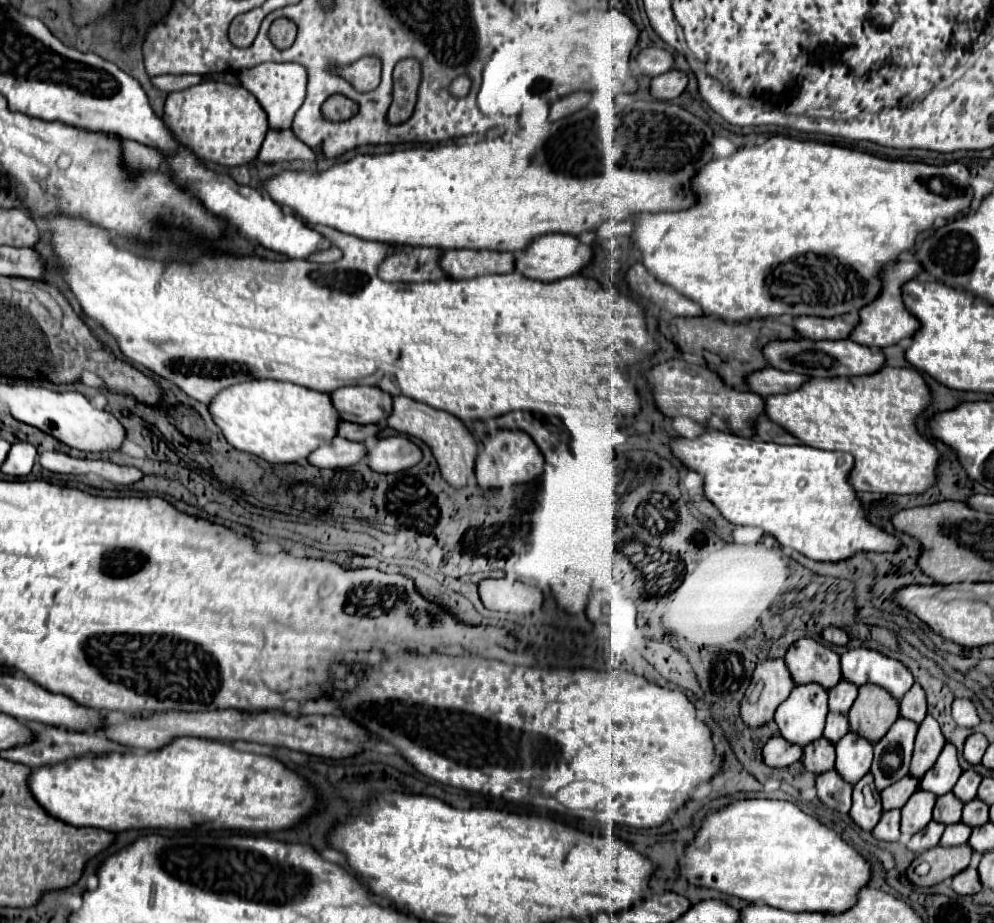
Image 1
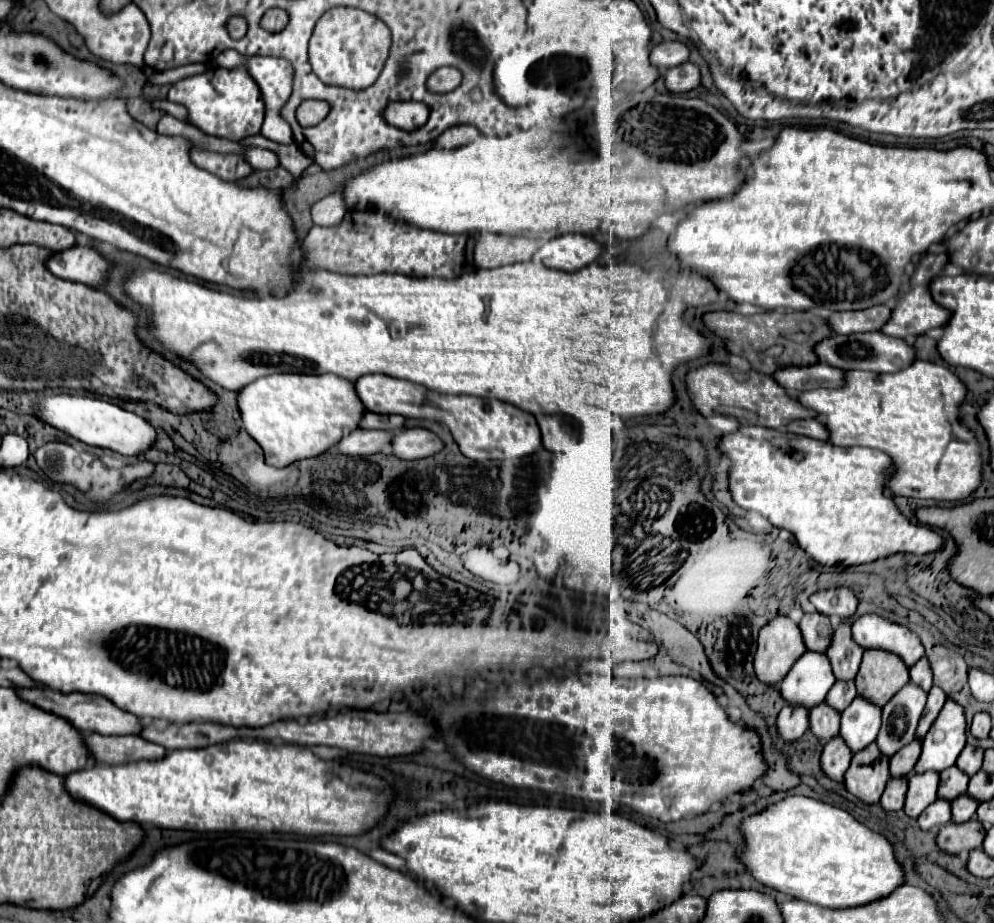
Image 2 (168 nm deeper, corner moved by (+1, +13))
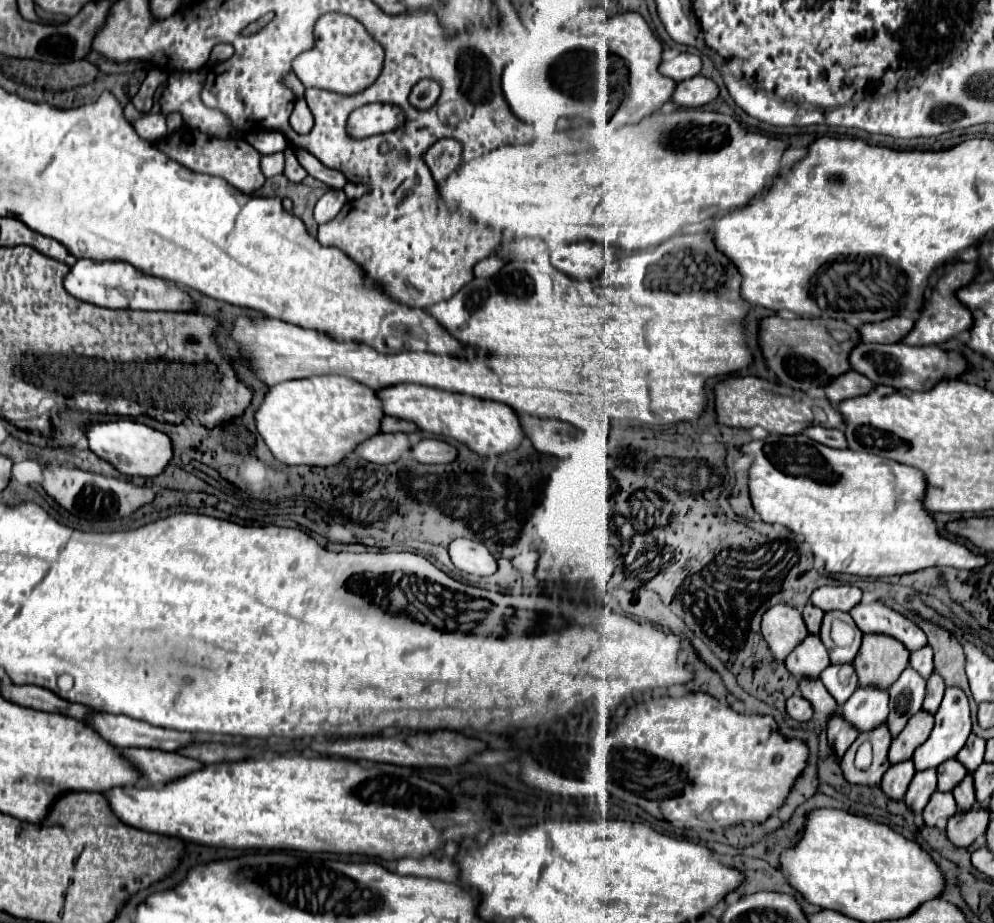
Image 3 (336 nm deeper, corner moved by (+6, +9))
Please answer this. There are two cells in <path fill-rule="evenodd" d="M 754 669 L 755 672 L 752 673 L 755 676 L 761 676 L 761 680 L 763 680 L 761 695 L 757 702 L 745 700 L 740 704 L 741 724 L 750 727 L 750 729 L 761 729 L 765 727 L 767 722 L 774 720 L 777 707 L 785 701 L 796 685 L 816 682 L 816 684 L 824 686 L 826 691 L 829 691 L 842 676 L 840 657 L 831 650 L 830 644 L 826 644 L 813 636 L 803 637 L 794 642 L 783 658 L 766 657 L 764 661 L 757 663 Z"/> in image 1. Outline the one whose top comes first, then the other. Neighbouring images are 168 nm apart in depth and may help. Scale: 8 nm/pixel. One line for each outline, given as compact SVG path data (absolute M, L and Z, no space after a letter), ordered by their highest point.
M813 636L794 642L784 659L795 685L816 682L829 691L842 676L840 657L831 650L830 644Z
M768 658L757 663L755 676L761 676L761 695L757 702L742 701L740 704L741 724L750 729L761 729L767 722L774 720L775 711L781 702L795 688L792 672L783 658Z

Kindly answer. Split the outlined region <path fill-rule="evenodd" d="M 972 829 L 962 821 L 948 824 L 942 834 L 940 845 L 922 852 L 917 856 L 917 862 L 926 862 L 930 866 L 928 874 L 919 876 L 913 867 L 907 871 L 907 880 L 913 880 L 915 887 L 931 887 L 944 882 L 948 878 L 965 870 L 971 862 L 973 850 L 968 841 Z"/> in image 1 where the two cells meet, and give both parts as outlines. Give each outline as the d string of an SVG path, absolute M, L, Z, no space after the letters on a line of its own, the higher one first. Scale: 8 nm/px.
M962 821L957 824L948 824L942 834L940 845L942 846L961 846L968 843L972 829Z
M968 843L961 846L938 845L917 856L917 862L926 862L930 866L928 874L919 876L913 867L907 871L907 880L913 880L915 887L931 887L965 870L971 862L973 850Z

